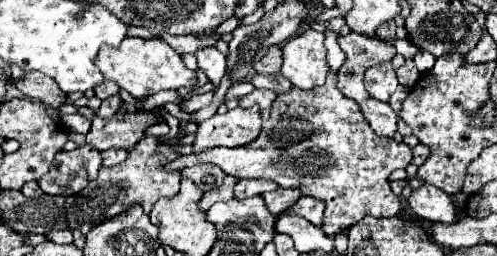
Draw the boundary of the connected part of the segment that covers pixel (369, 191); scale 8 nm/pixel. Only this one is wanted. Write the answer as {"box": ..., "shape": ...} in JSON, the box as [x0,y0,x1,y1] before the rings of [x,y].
{"box":[168,31,412,236],"shape":[[[326,31],[326,83],[312,91],[292,87],[288,93],[276,95],[270,119],[264,121],[262,133],[252,145],[240,149],[216,147],[208,153],[182,155],[168,163],[168,169],[182,171],[184,167],[212,163],[226,175],[240,179],[272,179],[284,189],[300,189],[302,195],[326,201],[321,228],[329,236],[356,225],[366,215],[398,215],[402,205],[392,193],[388,177],[394,169],[404,169],[412,161],[412,149],[394,139],[376,137],[358,105],[338,91],[338,69],[344,63],[344,51],[336,37],[336,33]]]}

